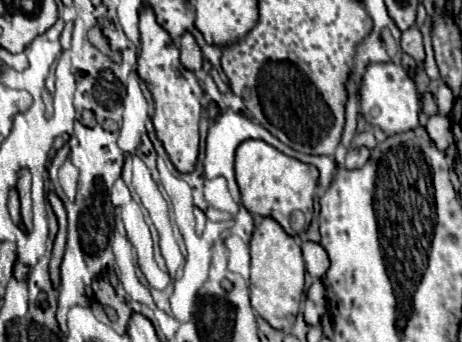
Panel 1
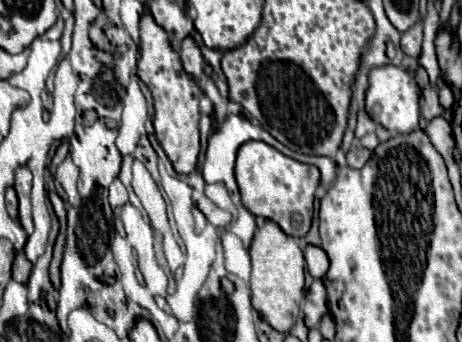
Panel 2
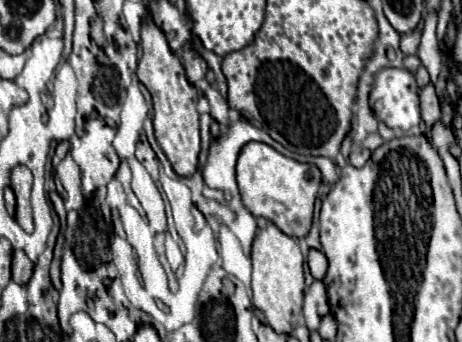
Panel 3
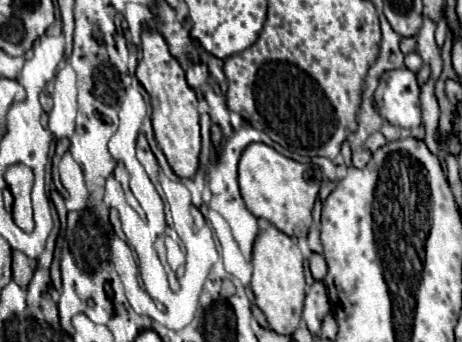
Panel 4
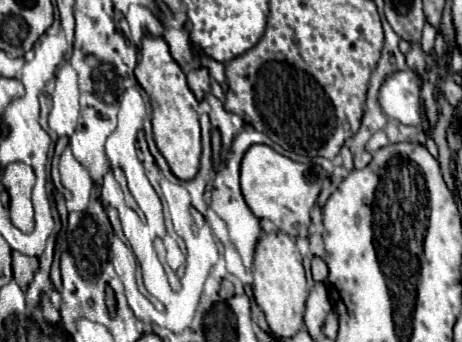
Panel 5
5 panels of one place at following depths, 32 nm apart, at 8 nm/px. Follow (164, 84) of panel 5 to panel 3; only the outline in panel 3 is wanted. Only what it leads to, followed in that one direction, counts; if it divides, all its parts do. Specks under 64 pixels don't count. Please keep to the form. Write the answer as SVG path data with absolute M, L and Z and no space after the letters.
M148 16L142 22L142 58L138 60L138 80L150 90L152 94L152 106L154 106L154 130L156 140L164 154L168 156L174 172L178 176L192 176L198 166L198 154L200 154L200 128L198 128L198 98L200 92L194 84L188 82L184 66L168 46L168 40L164 32L154 24L154 20Z

